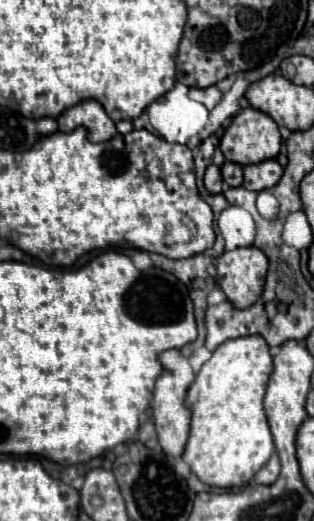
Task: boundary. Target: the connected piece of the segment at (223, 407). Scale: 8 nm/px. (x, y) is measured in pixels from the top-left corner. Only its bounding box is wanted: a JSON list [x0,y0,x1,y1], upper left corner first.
[182,336,274,488]

